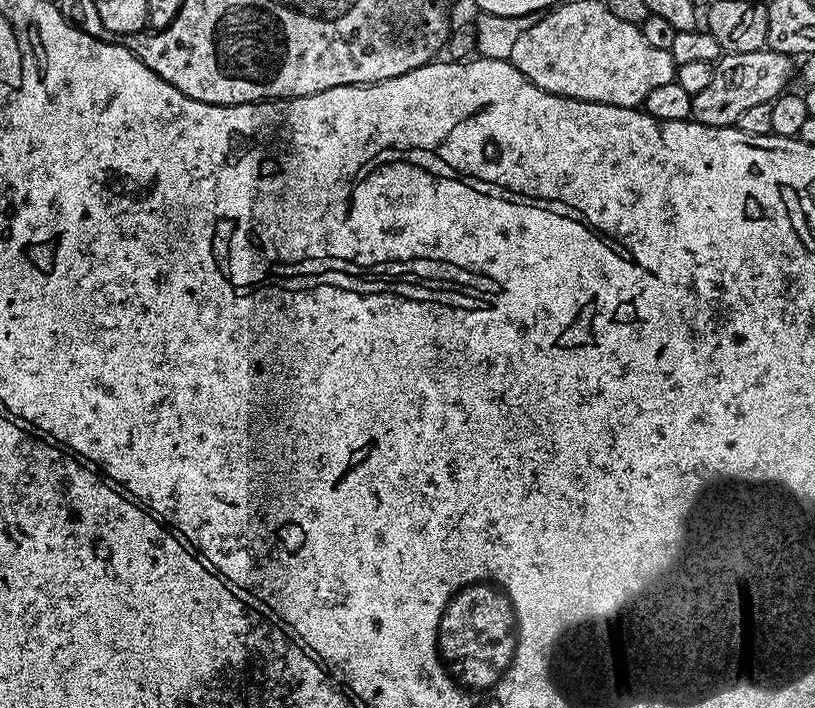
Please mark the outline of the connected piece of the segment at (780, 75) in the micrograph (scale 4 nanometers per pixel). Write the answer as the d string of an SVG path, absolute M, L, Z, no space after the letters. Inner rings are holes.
M765 46L750 54L721 55L712 64L712 77L706 87L692 96L692 120L711 128L730 128L736 125L745 110L759 104L771 104L798 72L795 59L786 54L778 54Z

